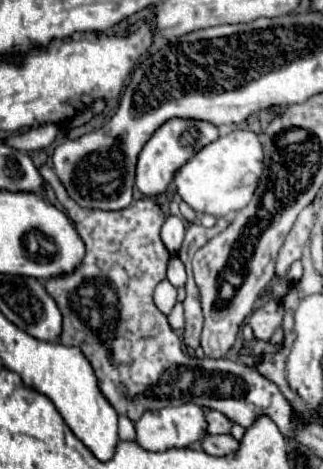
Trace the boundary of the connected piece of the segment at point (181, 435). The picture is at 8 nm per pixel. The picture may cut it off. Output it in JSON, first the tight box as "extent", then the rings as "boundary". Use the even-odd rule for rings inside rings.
{"extent":[136,404,204,452],"boundary":[[[196,404],[166,406],[160,412],[144,412],[136,422],[136,444],[148,452],[164,452],[170,448],[186,448],[204,436],[204,412]]]}

